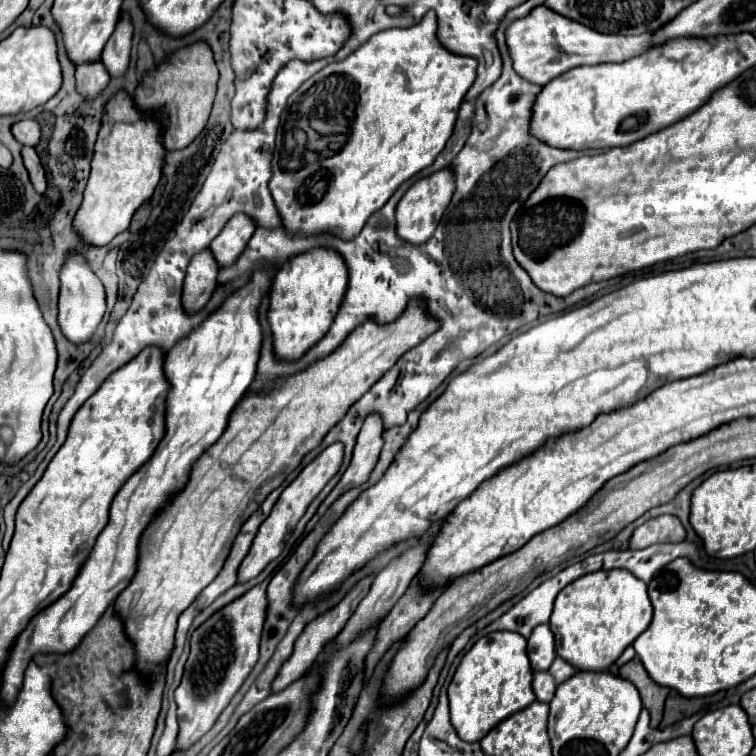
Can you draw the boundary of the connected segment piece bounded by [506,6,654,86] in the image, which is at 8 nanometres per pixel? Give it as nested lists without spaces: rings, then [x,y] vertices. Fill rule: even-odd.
[[[546,6],[534,8],[528,16],[514,20],[506,28],[506,46],[512,58],[512,66],[516,74],[532,84],[544,86],[552,78],[578,68],[578,66],[594,66],[604,62],[622,62],[632,56],[638,56],[650,50],[650,38],[654,32],[646,32],[640,36],[614,36],[614,34],[600,34],[590,30],[580,22],[572,22]]]

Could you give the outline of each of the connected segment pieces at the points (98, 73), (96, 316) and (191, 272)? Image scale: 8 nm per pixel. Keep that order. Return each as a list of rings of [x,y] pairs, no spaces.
[[[102,60],[78,64],[78,68],[76,68],[78,92],[84,94],[86,98],[92,98],[100,90],[104,90],[106,84],[108,84],[108,80],[110,80],[110,74],[108,74],[106,66],[102,66]]]
[[[70,254],[64,260],[64,266],[60,270],[60,304],[58,304],[58,308],[60,308],[60,314],[58,314],[60,328],[70,342],[86,342],[94,334],[96,326],[100,324],[100,320],[106,312],[106,292],[104,292],[102,280],[94,274],[94,270],[86,262],[86,258],[80,254]]]
[[[202,250],[190,260],[182,288],[182,306],[186,306],[186,314],[200,312],[206,306],[216,288],[216,276],[218,266],[210,250]]]

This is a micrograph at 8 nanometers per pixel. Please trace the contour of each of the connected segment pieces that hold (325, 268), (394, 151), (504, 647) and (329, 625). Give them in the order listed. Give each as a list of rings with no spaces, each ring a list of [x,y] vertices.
[[[324,248],[310,250],[292,256],[282,264],[274,276],[274,286],[270,288],[268,324],[272,330],[272,350],[274,358],[290,362],[302,358],[314,342],[322,340],[322,334],[334,322],[334,314],[342,304],[346,294],[346,264],[336,252],[326,252]]]
[[[428,12],[418,24],[414,24],[410,28],[390,28],[390,30],[370,36],[370,40],[366,44],[362,44],[356,52],[352,52],[346,60],[332,62],[326,68],[322,68],[318,74],[314,74],[310,80],[306,80],[288,98],[288,104],[280,118],[280,126],[278,126],[278,134],[276,134],[276,148],[272,154],[272,178],[270,178],[268,186],[272,192],[274,204],[278,206],[278,214],[282,218],[282,228],[286,232],[290,232],[290,236],[292,234],[312,236],[318,232],[328,232],[342,240],[354,238],[364,228],[366,220],[390,200],[390,196],[400,188],[400,184],[404,184],[414,174],[418,174],[420,170],[430,166],[436,160],[436,156],[442,152],[442,148],[446,146],[446,142],[454,130],[458,108],[460,108],[468,88],[474,84],[476,66],[478,66],[478,62],[474,58],[456,56],[440,46],[438,38],[436,38],[436,14]]]
[[[492,632],[480,638],[464,654],[448,686],[448,700],[452,726],[464,742],[482,740],[484,734],[504,718],[530,706],[536,696],[532,692],[532,668],[526,656],[526,640],[510,632]]]
[[[368,576],[368,578],[360,580],[360,582],[348,592],[348,596],[346,596],[338,606],[334,606],[330,612],[318,616],[316,620],[312,620],[312,622],[304,628],[304,632],[298,636],[298,640],[296,640],[296,644],[294,644],[294,652],[292,652],[290,658],[282,664],[282,668],[278,670],[278,674],[276,674],[274,682],[272,682],[272,692],[284,690],[288,684],[292,684],[292,682],[298,680],[302,674],[306,674],[306,670],[310,670],[310,666],[314,664],[314,658],[318,658],[318,654],[322,652],[322,646],[326,646],[326,642],[330,642],[330,638],[336,638],[336,636],[342,632],[342,628],[346,626],[348,618],[354,614],[358,602],[368,594],[370,584],[372,584],[372,578],[374,578],[374,576]]]

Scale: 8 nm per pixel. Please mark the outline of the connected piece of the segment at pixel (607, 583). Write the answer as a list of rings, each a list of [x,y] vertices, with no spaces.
[[[600,570],[566,586],[554,600],[550,628],[558,644],[558,656],[578,670],[602,670],[612,666],[652,620],[652,604],[646,584],[626,570]]]

